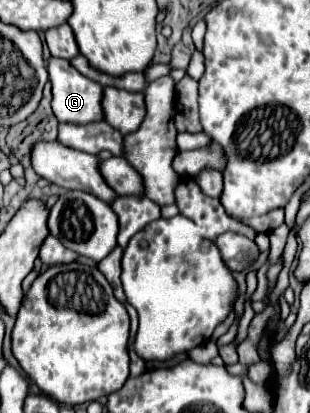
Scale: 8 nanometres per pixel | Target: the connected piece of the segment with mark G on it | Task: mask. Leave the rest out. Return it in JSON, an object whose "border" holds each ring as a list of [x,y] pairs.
{"border":[[[50,57],[48,73],[50,73],[50,83],[52,83],[52,95],[54,95],[52,111],[60,123],[86,125],[86,123],[98,123],[104,119],[104,111],[102,111],[104,87],[100,83],[84,77],[68,61],[62,61],[56,57]]]}

